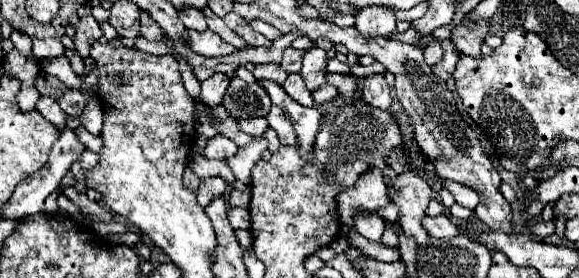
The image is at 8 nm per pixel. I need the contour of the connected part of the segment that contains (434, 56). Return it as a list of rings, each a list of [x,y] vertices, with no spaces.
[[[430,43],[426,49],[424,49],[424,61],[434,67],[438,61],[442,59],[442,47],[438,43]]]

